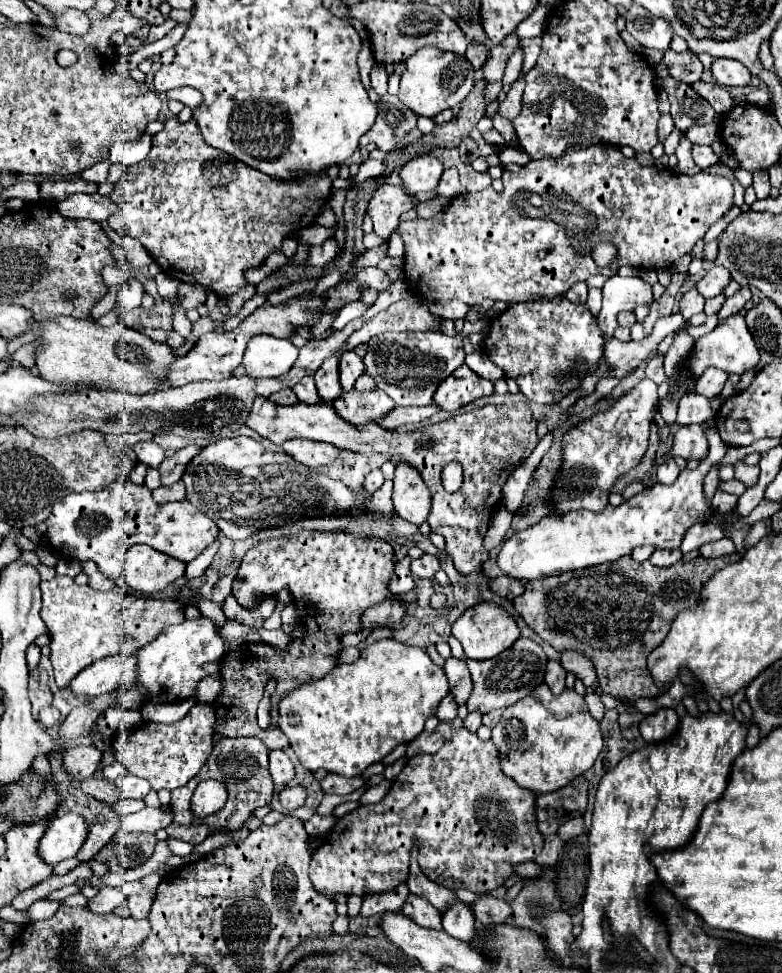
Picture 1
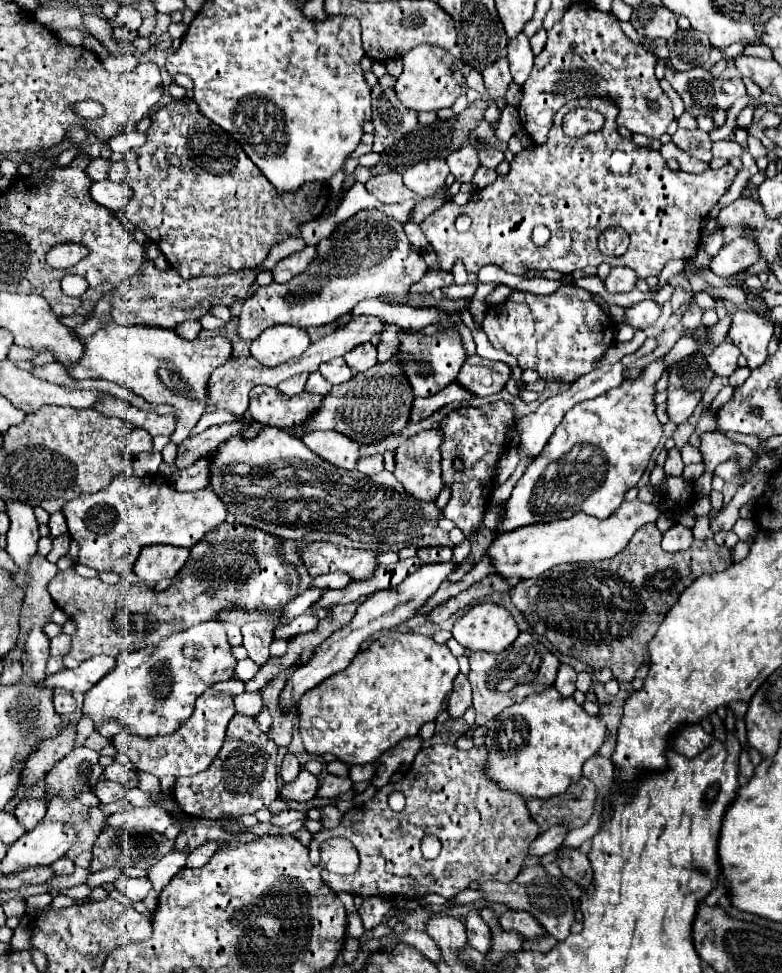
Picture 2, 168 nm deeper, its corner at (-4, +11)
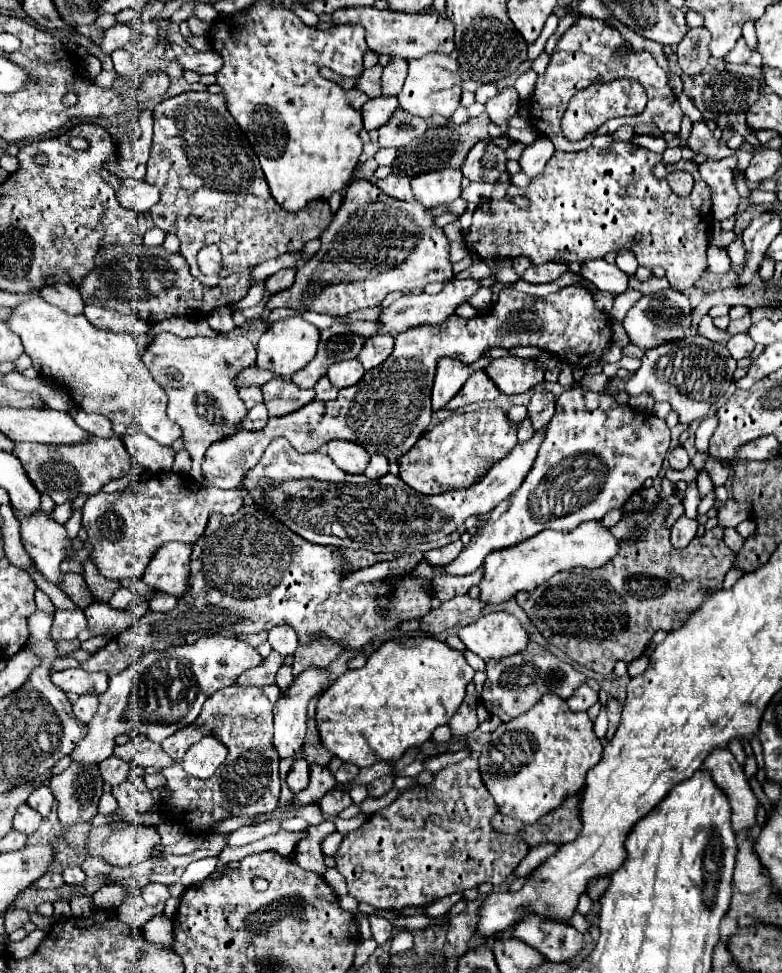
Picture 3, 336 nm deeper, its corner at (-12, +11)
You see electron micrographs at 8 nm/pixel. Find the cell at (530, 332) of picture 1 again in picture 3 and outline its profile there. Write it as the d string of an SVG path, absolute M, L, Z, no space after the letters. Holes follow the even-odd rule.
M570 284L570 286L566 286L554 294L548 294L544 298L514 292L514 290L504 290L504 292L500 292L498 302L484 316L476 316L472 320L452 316L442 326L416 326L412 330L406 330L404 334L400 334L396 338L394 352L388 356L388 360L384 360L380 366L368 370L358 384L342 388L338 392L336 400L330 400L330 402L314 400L308 406L302 406L300 410L296 410L294 414L270 418L266 428L262 428L260 432L240 430L228 438L212 442L210 448L206 450L204 462L202 462L204 464L202 466L204 484L216 486L216 488L238 488L242 484L242 478L248 472L248 468L258 464L264 448L274 438L280 438L280 436L284 436L298 452L314 452L314 450L320 450L324 446L324 442L330 442L334 438L342 438L342 440L350 440L350 442L364 446L372 454L376 454L376 452L384 454L388 460L402 458L418 442L418 438L422 436L422 432L430 424L430 414L432 414L430 390L432 390L432 380L434 380L434 372L436 372L436 362L442 356L460 358L462 362L470 364L482 356L484 348L490 348L490 346L500 346L500 348L534 346L534 348L540 348L542 352L556 354L560 360L568 360L568 364L572 368L588 368L590 364L594 364L602 358L602 352L610 342L612 342L612 318L606 312L596 308L592 294L586 288L582 288L580 284Z

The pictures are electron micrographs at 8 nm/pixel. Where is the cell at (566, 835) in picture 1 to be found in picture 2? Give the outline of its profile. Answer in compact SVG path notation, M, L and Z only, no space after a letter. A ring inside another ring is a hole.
M552 826L548 832L540 832L538 834L538 838L532 842L528 854L540 858L540 856L544 856L548 852L558 850L562 840L564 840L564 836L566 836L566 828L564 826Z

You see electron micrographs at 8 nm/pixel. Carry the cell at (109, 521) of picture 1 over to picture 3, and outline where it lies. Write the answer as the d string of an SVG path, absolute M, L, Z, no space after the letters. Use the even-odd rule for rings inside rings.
M160 472L146 482L126 486L124 492L98 492L82 508L82 526L92 544L92 562L108 580L142 578L152 554L170 540L194 544L208 524L210 514L236 514L242 506L240 488L220 490L194 482L192 476Z

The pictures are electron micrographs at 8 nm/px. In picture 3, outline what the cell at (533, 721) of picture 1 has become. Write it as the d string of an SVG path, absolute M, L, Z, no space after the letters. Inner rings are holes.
M544 694L540 702L536 702L528 712L516 716L510 722L500 724L492 734L490 740L482 748L480 756L480 772L488 792L494 796L500 812L518 818L522 822L536 822L536 818L552 812L558 808L568 796L574 796L586 784L586 774L594 768L602 758L602 744L594 734L592 720L586 712L572 712L568 710L566 700L556 694Z

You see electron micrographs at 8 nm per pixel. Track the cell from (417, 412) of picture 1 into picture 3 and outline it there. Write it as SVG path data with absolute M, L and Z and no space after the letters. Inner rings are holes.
M474 372L466 384L462 386L462 390L442 408L442 410L458 410L466 404L474 404L474 402L490 402L490 400L496 400L500 396L500 392L496 390L496 386L492 384L492 380L482 372Z

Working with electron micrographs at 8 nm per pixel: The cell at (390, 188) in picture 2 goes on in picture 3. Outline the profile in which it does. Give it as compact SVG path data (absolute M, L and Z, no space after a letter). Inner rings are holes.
M390 174L388 178L378 180L376 186L378 186L384 194L388 194L388 196L392 196L392 198L396 198L396 200L406 200L406 202L412 202L412 200L414 200L414 194L412 194L412 188L410 188L410 180L408 180L406 176Z

